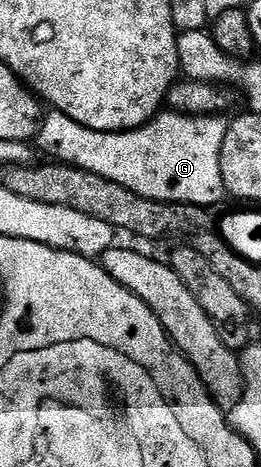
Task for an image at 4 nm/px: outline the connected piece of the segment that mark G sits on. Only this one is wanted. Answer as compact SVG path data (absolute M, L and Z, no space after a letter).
M49 110L37 129L35 148L38 153L46 152L50 161L99 174L99 178L119 182L119 186L127 186L127 190L143 198L168 204L220 205L227 196L219 166L224 131L173 132L171 125L156 123L129 132L100 132L79 126L67 114Z

